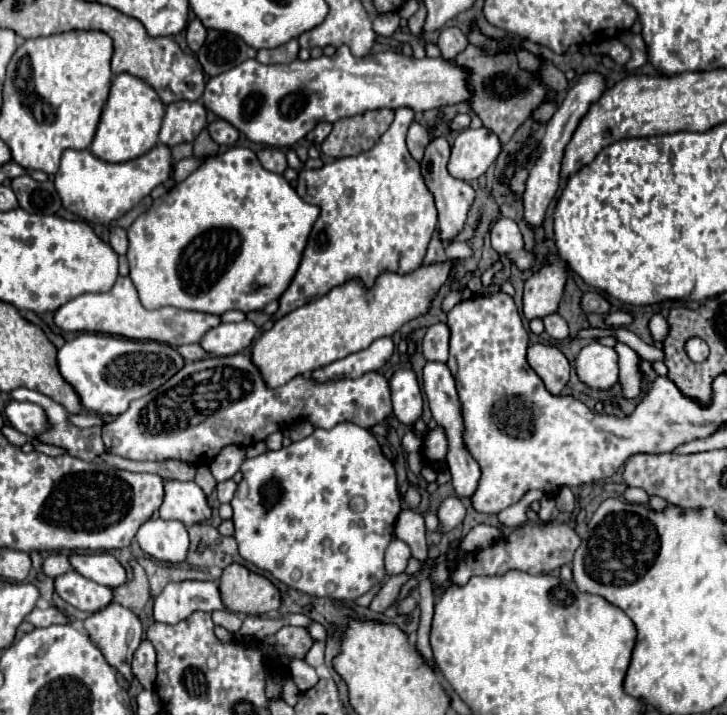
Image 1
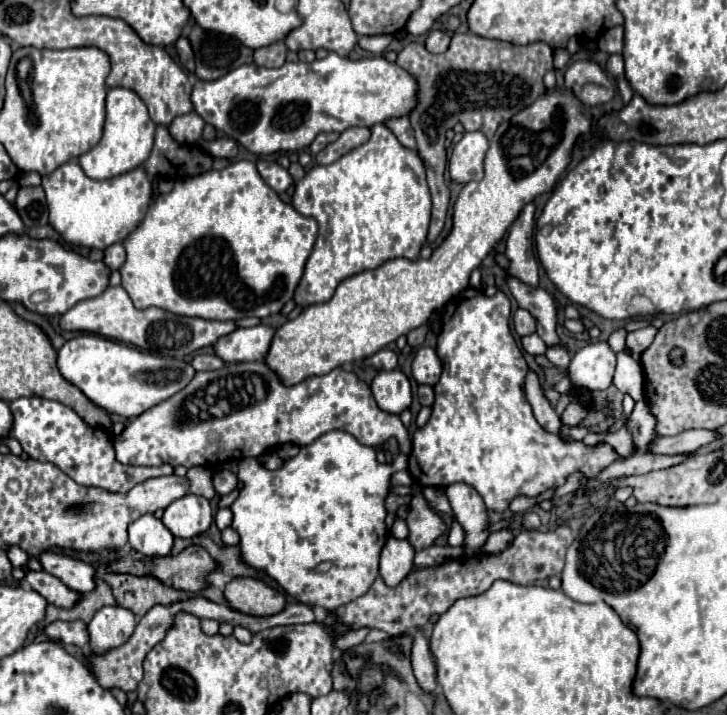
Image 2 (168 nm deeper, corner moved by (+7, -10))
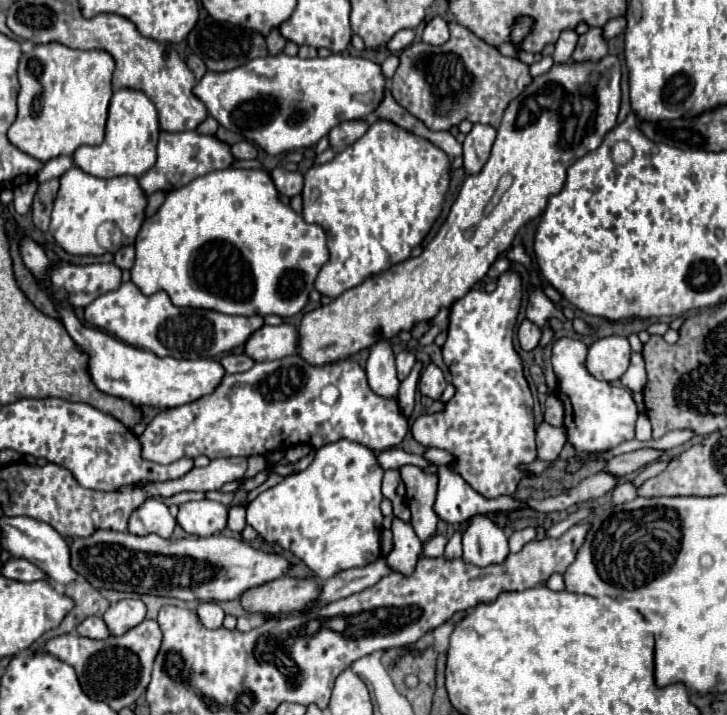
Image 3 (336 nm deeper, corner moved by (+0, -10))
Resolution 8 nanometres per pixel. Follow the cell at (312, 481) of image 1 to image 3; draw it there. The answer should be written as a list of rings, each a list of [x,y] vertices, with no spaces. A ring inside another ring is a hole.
[[[341,439],[317,449],[313,463],[295,475],[283,479],[283,483],[267,489],[257,499],[247,505],[247,523],[259,531],[267,543],[279,543],[283,549],[289,549],[295,557],[305,561],[315,573],[317,579],[329,579],[343,569],[363,567],[381,557],[379,551],[379,531],[381,531],[381,479],[383,469],[377,463],[377,457],[371,449]]]

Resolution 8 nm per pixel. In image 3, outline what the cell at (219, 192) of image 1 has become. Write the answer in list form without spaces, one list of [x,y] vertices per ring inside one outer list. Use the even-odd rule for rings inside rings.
[[[221,169],[221,171],[211,171],[203,177],[197,177],[195,181],[191,181],[187,187],[181,187],[177,191],[171,191],[163,205],[157,209],[157,213],[149,219],[145,219],[137,239],[135,239],[135,249],[137,249],[137,259],[135,265],[131,269],[131,281],[145,293],[145,295],[153,295],[155,291],[167,291],[171,301],[177,307],[199,307],[199,309],[213,309],[219,313],[227,313],[227,315],[279,315],[279,317],[293,317],[297,315],[309,301],[311,289],[315,285],[315,277],[319,273],[319,269],[329,261],[329,249],[327,249],[327,241],[325,241],[325,231],[319,225],[309,225],[305,223],[305,219],[295,213],[289,205],[279,201],[277,189],[271,181],[271,177],[261,171],[261,169]]]

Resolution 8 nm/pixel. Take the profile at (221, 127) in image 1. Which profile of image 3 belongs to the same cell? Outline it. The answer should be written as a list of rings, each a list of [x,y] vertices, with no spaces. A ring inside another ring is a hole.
[[[241,141],[241,143],[235,143],[231,147],[233,155],[237,159],[255,159],[257,157],[257,149],[253,147],[253,143],[247,143],[247,141]]]

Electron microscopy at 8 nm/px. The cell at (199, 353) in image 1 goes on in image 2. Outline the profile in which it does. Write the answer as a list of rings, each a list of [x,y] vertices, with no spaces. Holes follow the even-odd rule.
[[[202,353],[202,355],[196,355],[196,357],[190,361],[190,365],[192,365],[196,371],[206,371],[206,369],[220,369],[224,363],[222,363],[218,357],[214,357],[214,355]]]

